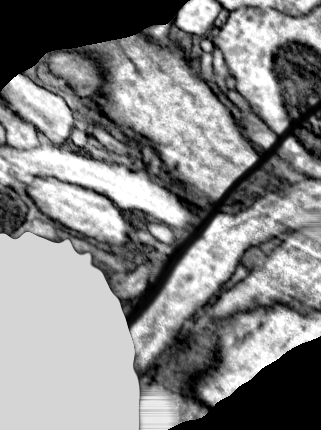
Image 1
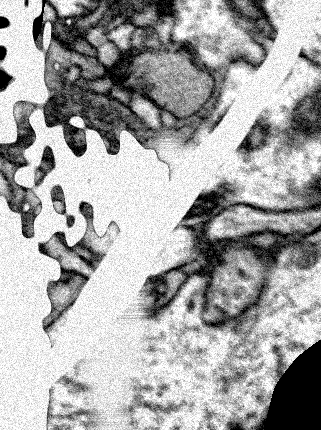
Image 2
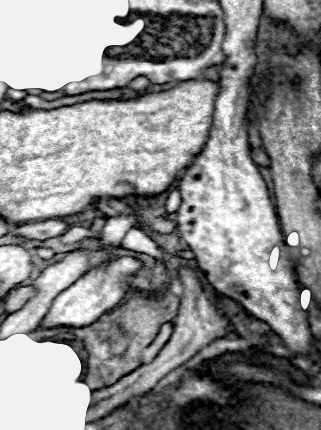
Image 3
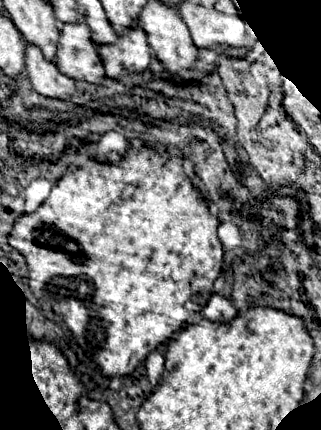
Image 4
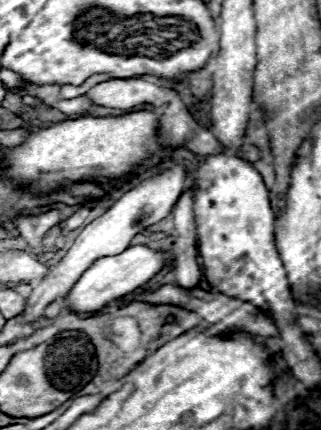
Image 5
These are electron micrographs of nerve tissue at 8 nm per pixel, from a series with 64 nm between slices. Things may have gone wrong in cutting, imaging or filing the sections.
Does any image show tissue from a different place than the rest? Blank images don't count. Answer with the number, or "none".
4

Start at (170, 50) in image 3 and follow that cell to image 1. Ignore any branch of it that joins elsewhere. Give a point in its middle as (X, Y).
(306, 82)

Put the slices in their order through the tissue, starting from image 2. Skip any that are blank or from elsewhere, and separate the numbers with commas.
2, 5, 1, 3

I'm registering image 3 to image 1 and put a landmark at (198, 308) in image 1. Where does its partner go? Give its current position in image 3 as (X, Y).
(275, 224)

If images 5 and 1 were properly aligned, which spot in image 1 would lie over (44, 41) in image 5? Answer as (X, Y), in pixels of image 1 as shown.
(262, 36)

